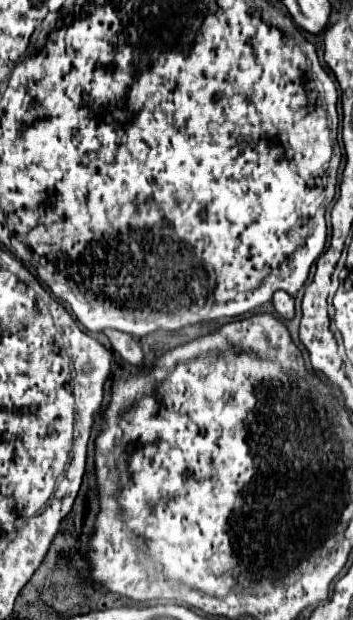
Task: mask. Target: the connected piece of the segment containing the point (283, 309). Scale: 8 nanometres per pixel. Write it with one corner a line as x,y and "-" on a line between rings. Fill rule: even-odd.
277,291
273,295
273,305
277,309
277,313
283,317
283,319
291,319
293,317
293,311
295,311
295,299
285,293
285,291

